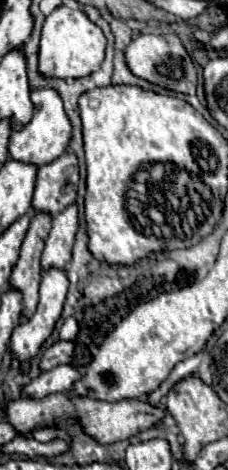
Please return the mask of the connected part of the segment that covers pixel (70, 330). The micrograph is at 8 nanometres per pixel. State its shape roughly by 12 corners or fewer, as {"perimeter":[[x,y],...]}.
{"perimeter":[[74,317],[66,319],[60,339],[74,339],[80,325]]}

